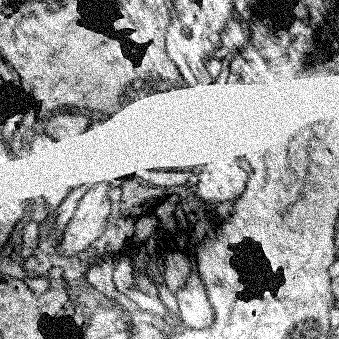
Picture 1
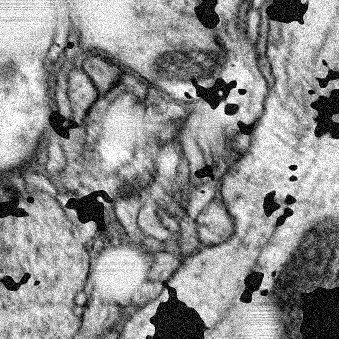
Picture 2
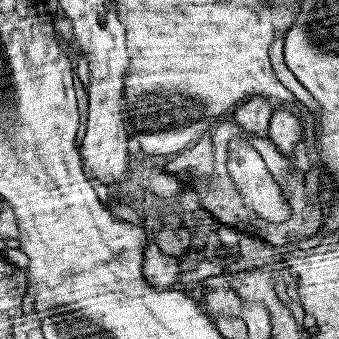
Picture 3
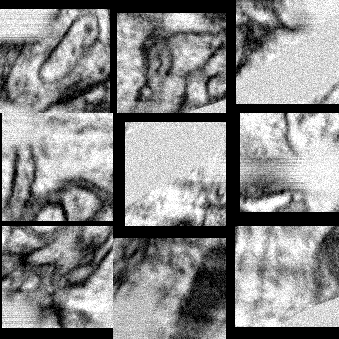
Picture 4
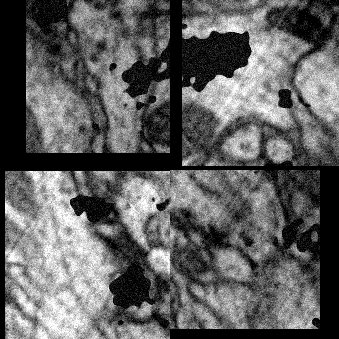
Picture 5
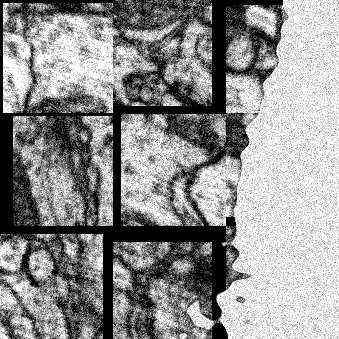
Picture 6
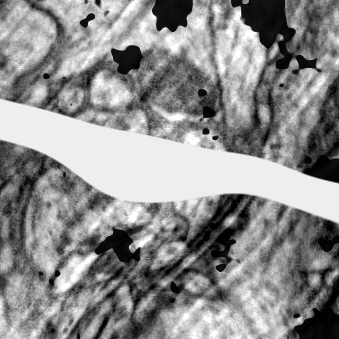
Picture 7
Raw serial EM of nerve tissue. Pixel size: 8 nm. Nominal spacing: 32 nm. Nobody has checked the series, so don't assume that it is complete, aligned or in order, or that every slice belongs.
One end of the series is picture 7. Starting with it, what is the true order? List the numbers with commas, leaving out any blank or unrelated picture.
7, 5, 6, 4, 3, 1, 2

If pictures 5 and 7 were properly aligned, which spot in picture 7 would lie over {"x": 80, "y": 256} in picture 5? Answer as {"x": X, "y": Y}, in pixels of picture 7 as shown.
{"x": 253, "y": 248}

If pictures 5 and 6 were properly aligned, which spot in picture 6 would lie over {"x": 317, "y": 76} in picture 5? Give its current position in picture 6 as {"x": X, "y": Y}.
{"x": 216, "y": 190}

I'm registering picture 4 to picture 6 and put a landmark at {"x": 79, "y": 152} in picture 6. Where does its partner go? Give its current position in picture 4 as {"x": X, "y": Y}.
{"x": 137, "y": 248}

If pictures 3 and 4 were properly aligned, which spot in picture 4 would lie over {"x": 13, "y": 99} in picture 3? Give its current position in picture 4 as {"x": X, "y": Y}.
{"x": 189, "y": 306}

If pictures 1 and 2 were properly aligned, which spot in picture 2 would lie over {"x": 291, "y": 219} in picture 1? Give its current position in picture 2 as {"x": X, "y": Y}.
{"x": 307, "y": 139}

